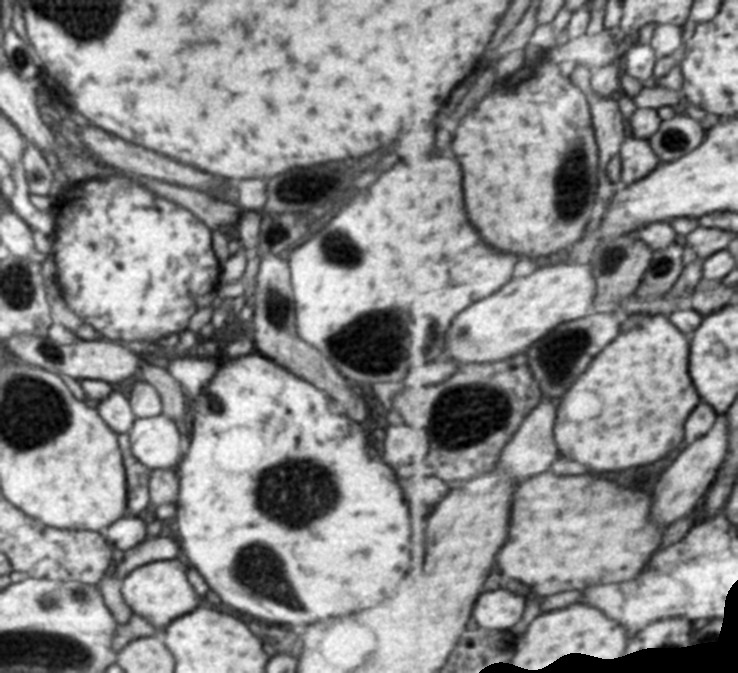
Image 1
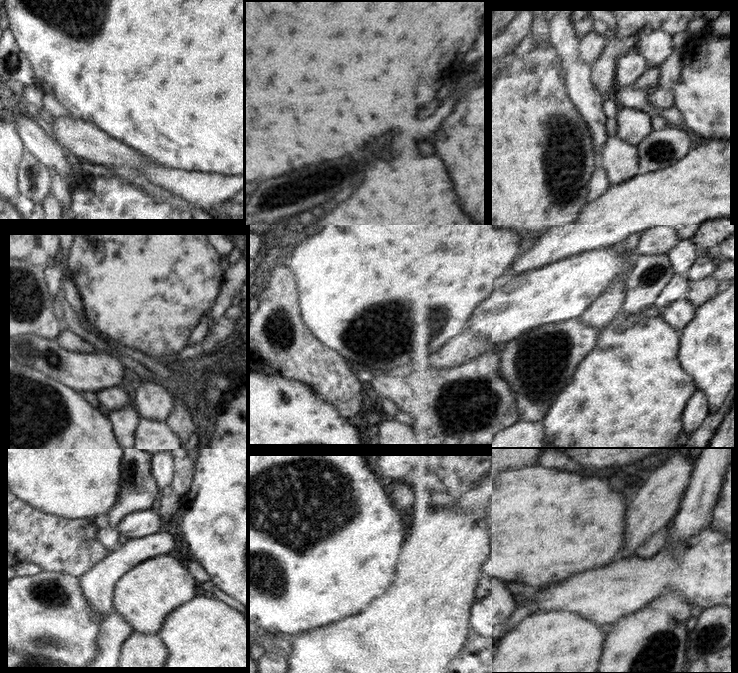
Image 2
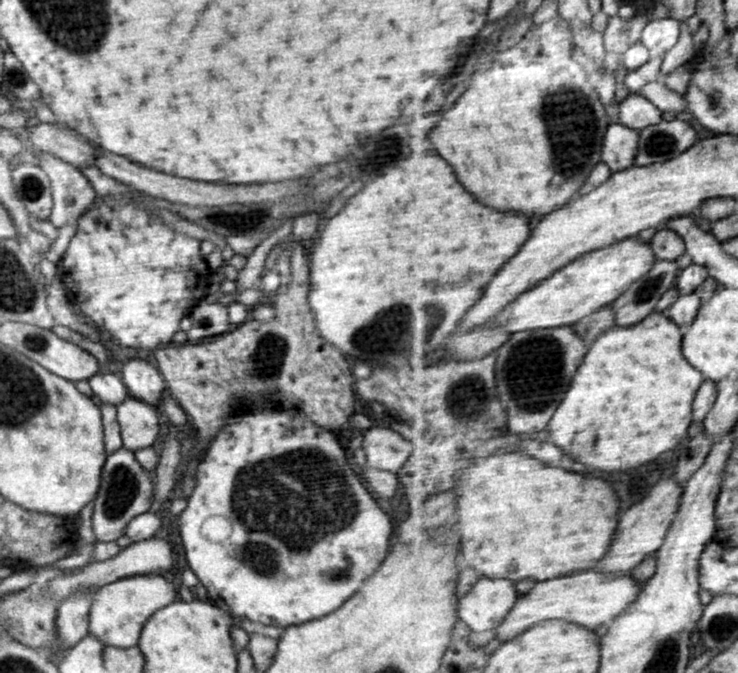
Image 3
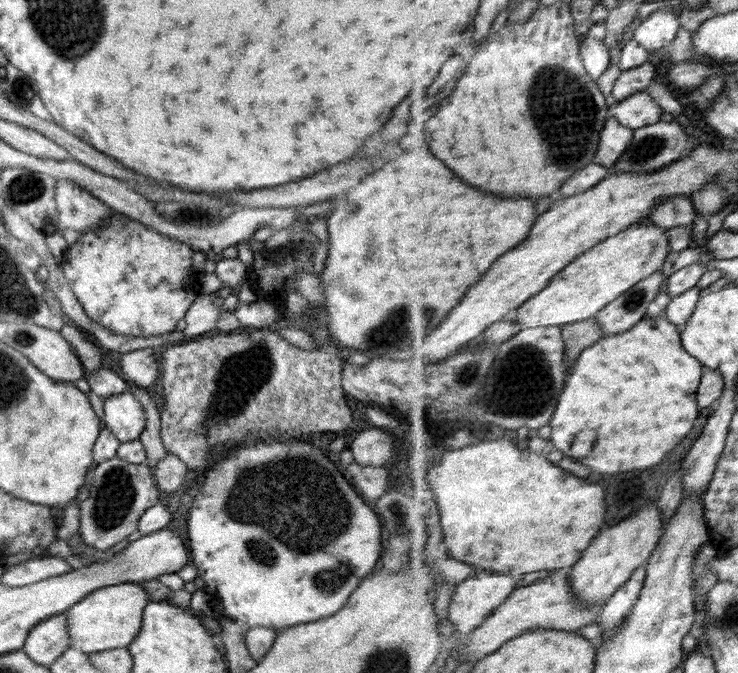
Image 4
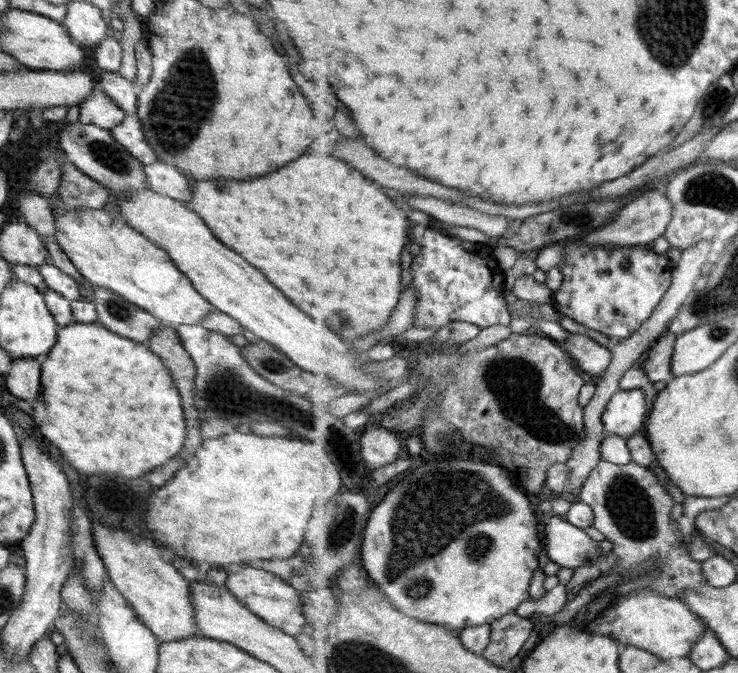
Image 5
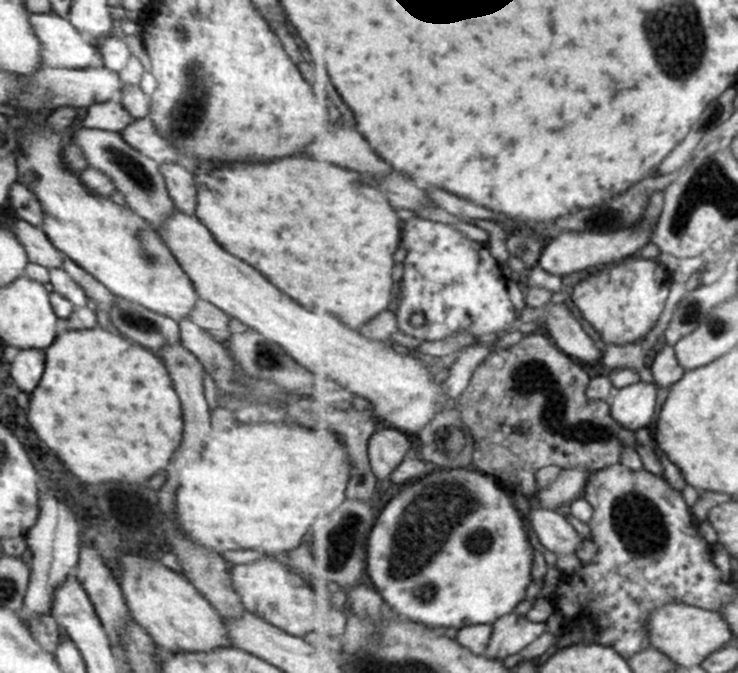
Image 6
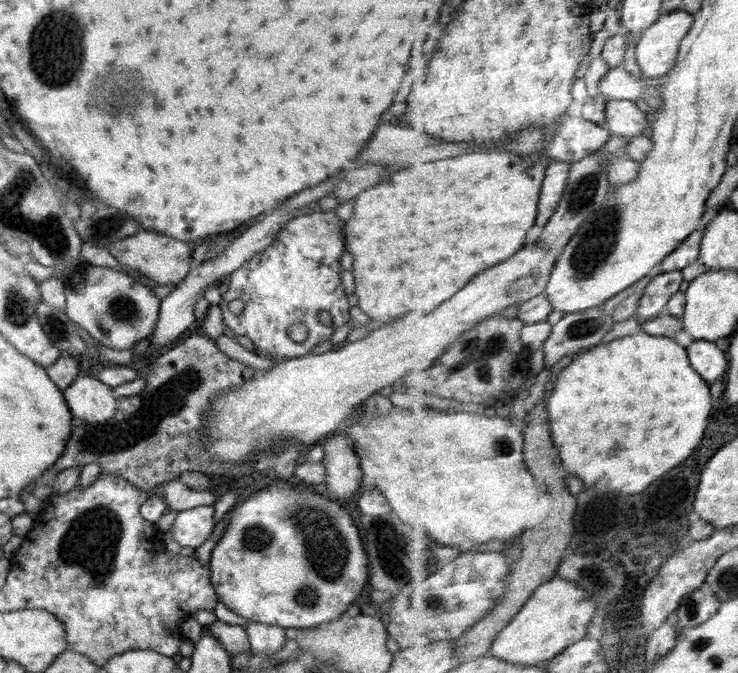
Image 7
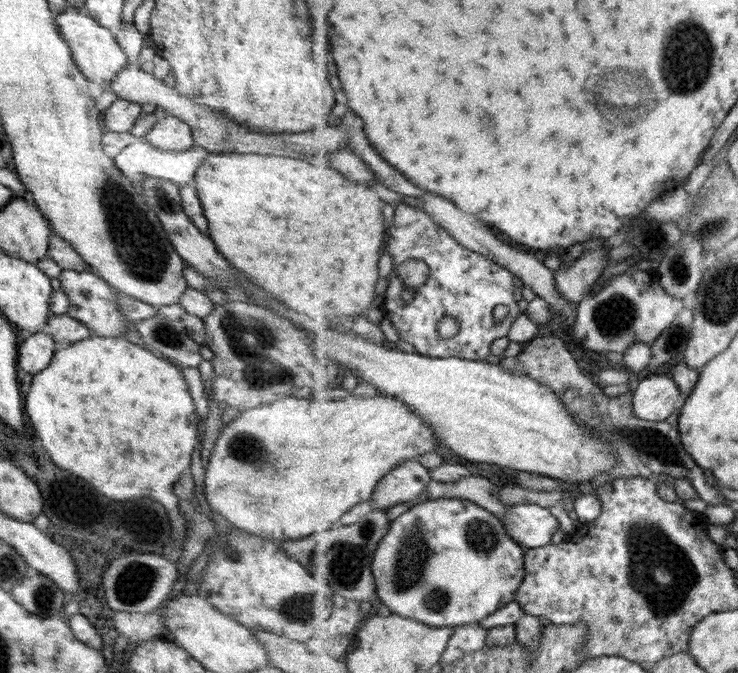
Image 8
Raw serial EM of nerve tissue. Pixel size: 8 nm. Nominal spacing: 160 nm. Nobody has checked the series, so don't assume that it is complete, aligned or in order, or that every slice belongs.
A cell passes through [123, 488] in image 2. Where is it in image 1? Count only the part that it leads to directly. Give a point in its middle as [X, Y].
[137, 476]

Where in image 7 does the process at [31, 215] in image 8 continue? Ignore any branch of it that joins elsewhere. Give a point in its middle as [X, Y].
[729, 245]

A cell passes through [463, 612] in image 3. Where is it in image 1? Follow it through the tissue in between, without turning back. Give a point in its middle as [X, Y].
[501, 609]

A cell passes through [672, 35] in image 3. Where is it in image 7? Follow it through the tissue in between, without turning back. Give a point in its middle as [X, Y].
[642, 6]

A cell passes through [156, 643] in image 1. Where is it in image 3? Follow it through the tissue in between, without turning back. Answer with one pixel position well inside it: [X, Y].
[124, 668]

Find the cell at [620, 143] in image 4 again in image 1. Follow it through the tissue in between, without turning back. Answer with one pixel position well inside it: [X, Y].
[640, 158]

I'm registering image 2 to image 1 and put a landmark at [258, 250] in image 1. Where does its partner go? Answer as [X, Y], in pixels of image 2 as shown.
[261, 244]

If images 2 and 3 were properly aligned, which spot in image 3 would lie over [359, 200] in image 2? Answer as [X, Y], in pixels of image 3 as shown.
[367, 199]

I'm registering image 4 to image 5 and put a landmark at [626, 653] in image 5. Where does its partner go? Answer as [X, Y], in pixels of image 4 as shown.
[111, 653]

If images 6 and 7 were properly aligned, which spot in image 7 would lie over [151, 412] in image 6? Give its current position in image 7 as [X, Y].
[586, 412]

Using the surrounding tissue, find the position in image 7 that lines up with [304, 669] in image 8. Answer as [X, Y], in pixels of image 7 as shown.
[433, 669]

